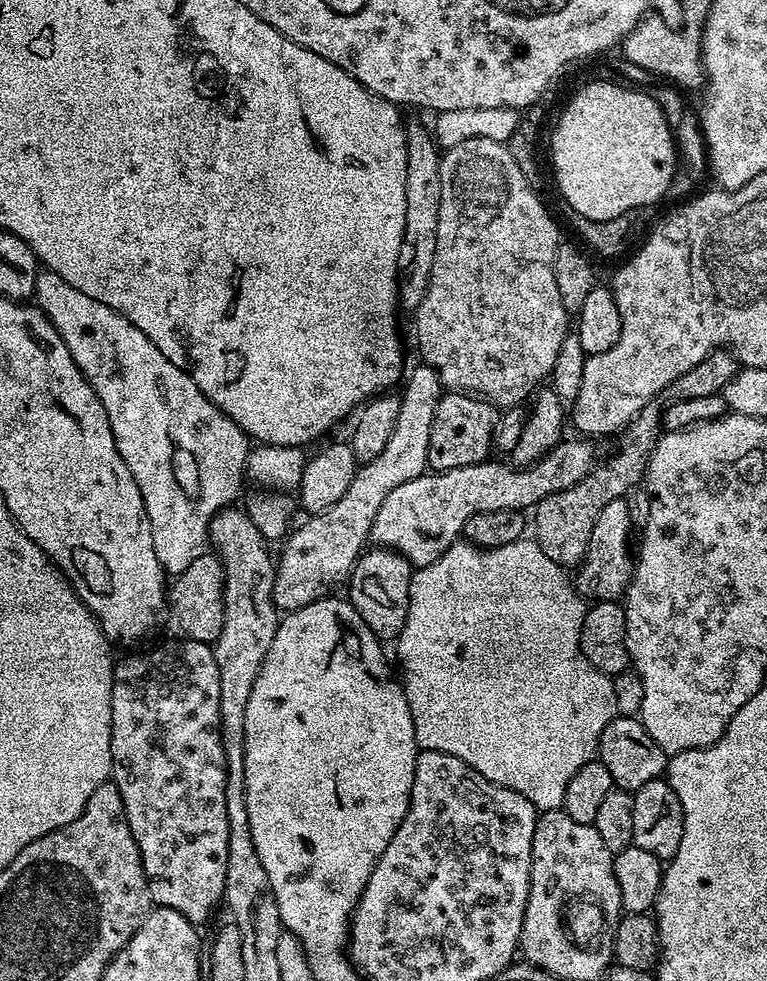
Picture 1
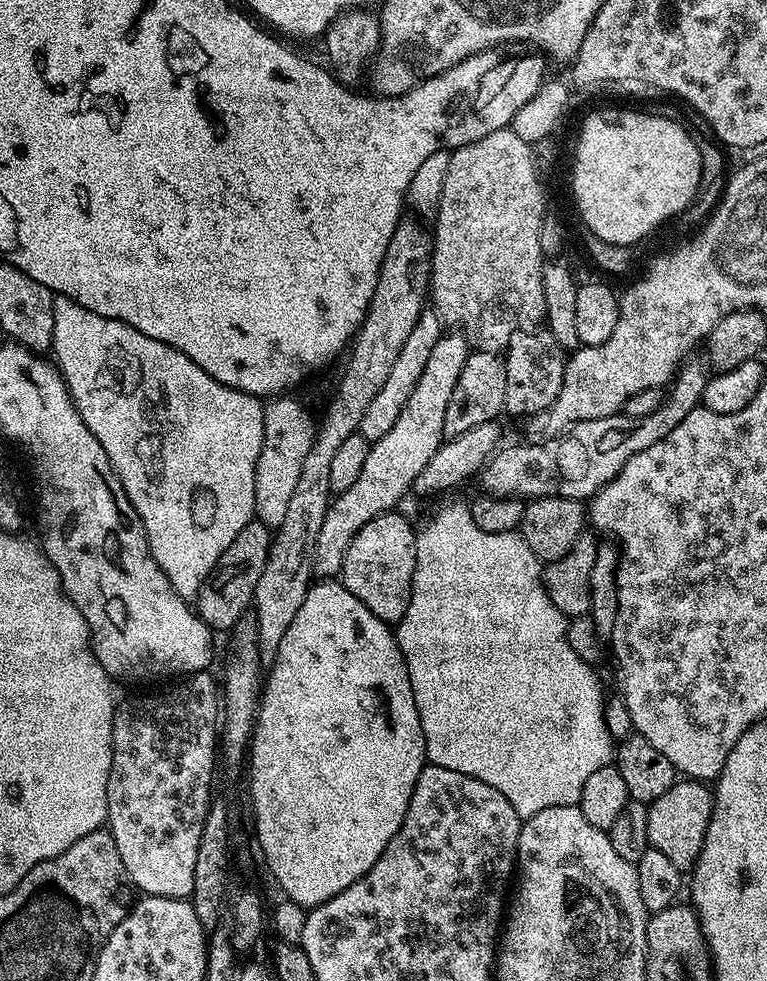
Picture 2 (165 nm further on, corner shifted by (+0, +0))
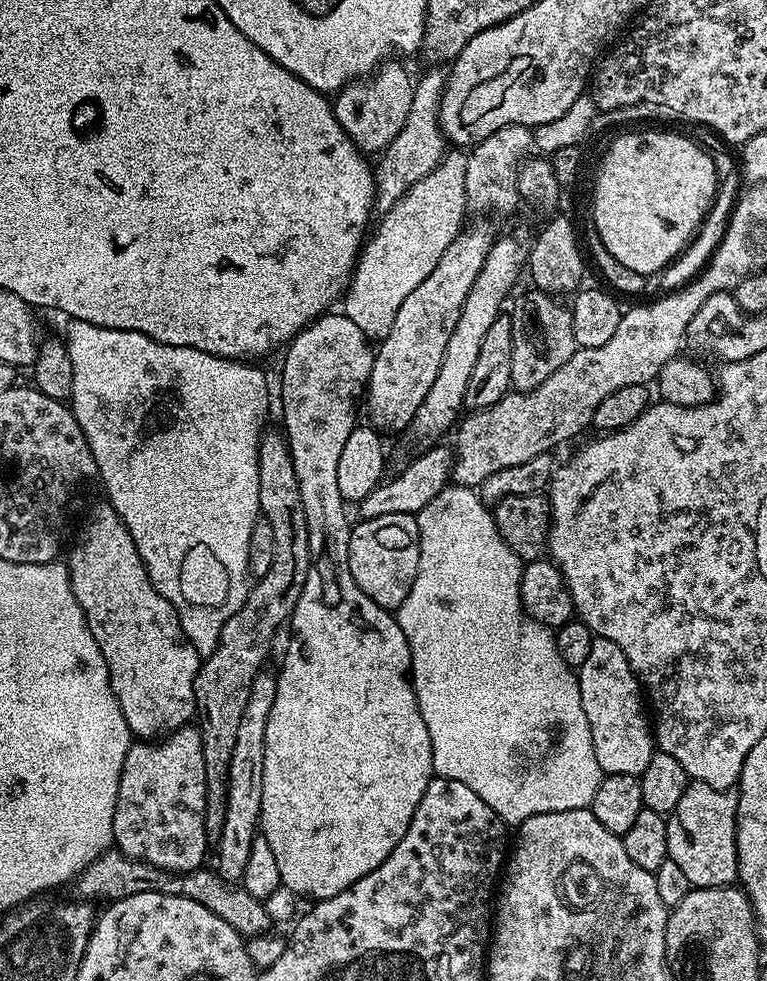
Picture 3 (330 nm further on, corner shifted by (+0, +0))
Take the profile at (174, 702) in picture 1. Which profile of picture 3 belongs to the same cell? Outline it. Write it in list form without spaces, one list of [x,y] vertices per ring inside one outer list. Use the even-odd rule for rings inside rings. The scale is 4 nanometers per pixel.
[[[185,726],[159,742],[133,742],[128,747],[114,806],[112,839],[119,851],[171,872],[189,872],[199,868],[205,863],[204,855],[210,852],[210,837],[204,829],[205,814],[206,761],[202,759],[199,727]]]

